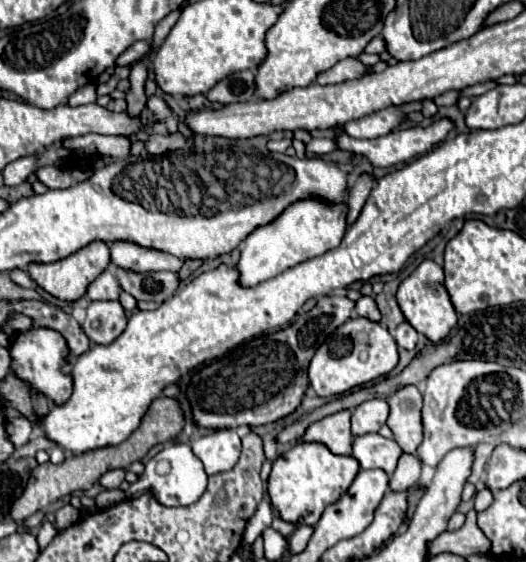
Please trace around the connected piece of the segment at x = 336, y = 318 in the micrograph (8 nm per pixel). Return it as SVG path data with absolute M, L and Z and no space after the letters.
M319 297L317 305L307 313L299 313L287 329L255 337L235 347L215 363L199 369L187 387L187 397L191 401L197 425L207 429L231 429L237 425L255 427L287 417L301 403L301 397L309 385L307 367L317 347L329 337L331 331L351 319L353 309L355 303L347 297Z

